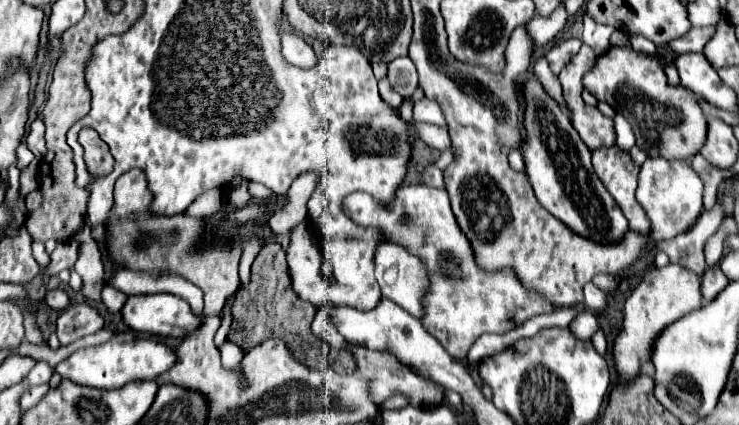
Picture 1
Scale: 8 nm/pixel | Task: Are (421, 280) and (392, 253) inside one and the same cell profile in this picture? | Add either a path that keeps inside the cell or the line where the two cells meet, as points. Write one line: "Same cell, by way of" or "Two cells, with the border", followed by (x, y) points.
Same cell, by way of (416, 269)

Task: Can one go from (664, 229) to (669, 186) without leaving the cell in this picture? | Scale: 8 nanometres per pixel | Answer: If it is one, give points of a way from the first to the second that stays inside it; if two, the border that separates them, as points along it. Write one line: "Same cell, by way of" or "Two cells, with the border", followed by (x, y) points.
Same cell, by way of (669, 208)

